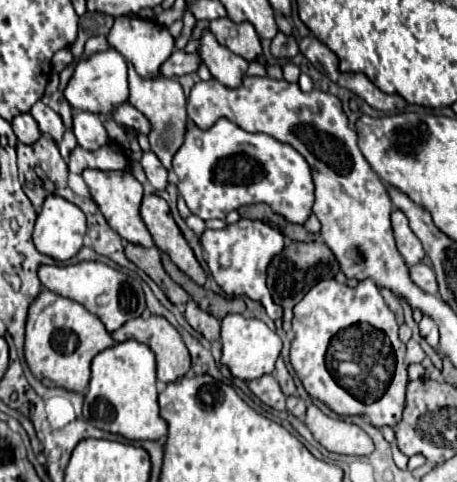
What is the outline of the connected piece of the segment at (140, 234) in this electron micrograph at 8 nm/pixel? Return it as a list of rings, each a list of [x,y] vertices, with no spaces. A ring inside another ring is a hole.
[[[85,169],[81,173],[83,181],[87,183],[93,201],[99,205],[103,217],[107,219],[109,227],[115,229],[123,239],[127,239],[129,243],[141,245],[141,247],[153,247],[153,239],[151,233],[147,231],[141,215],[139,215],[139,205],[143,199],[143,185],[133,177],[131,169],[123,169],[123,171],[99,171],[99,169]]]

